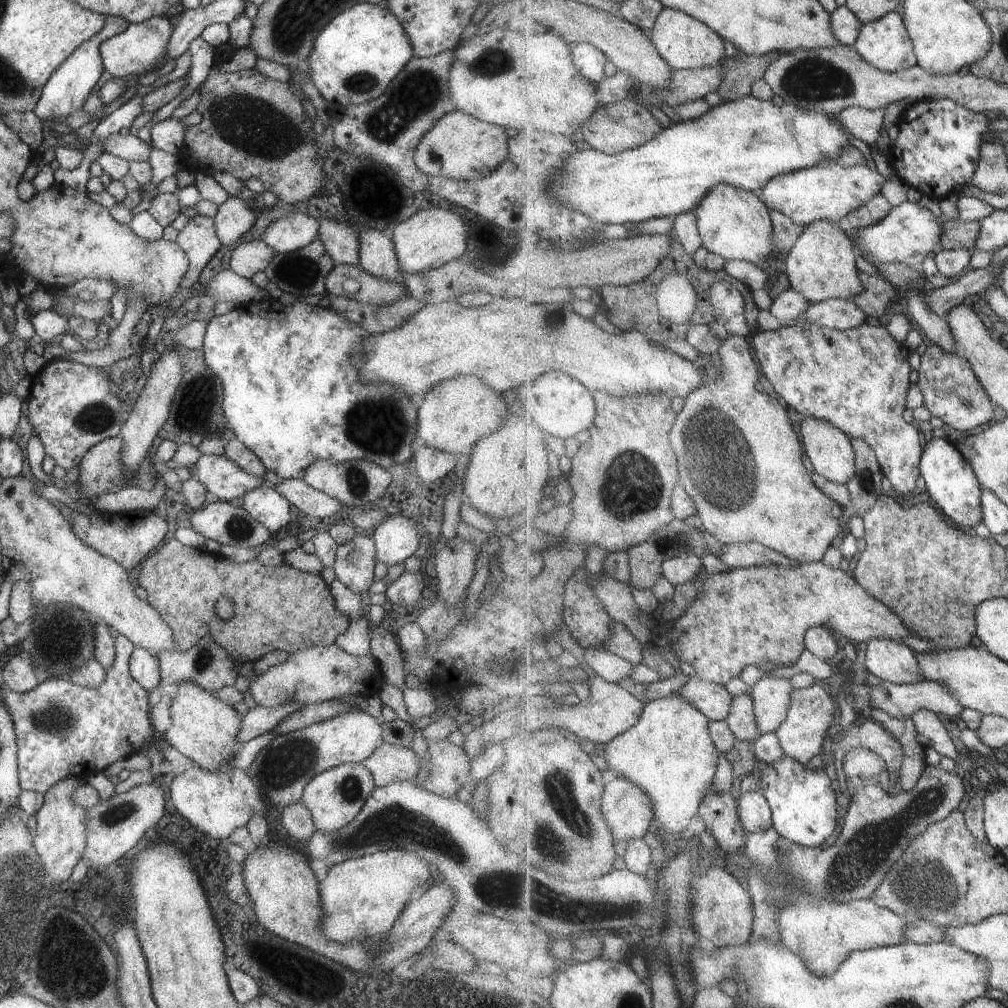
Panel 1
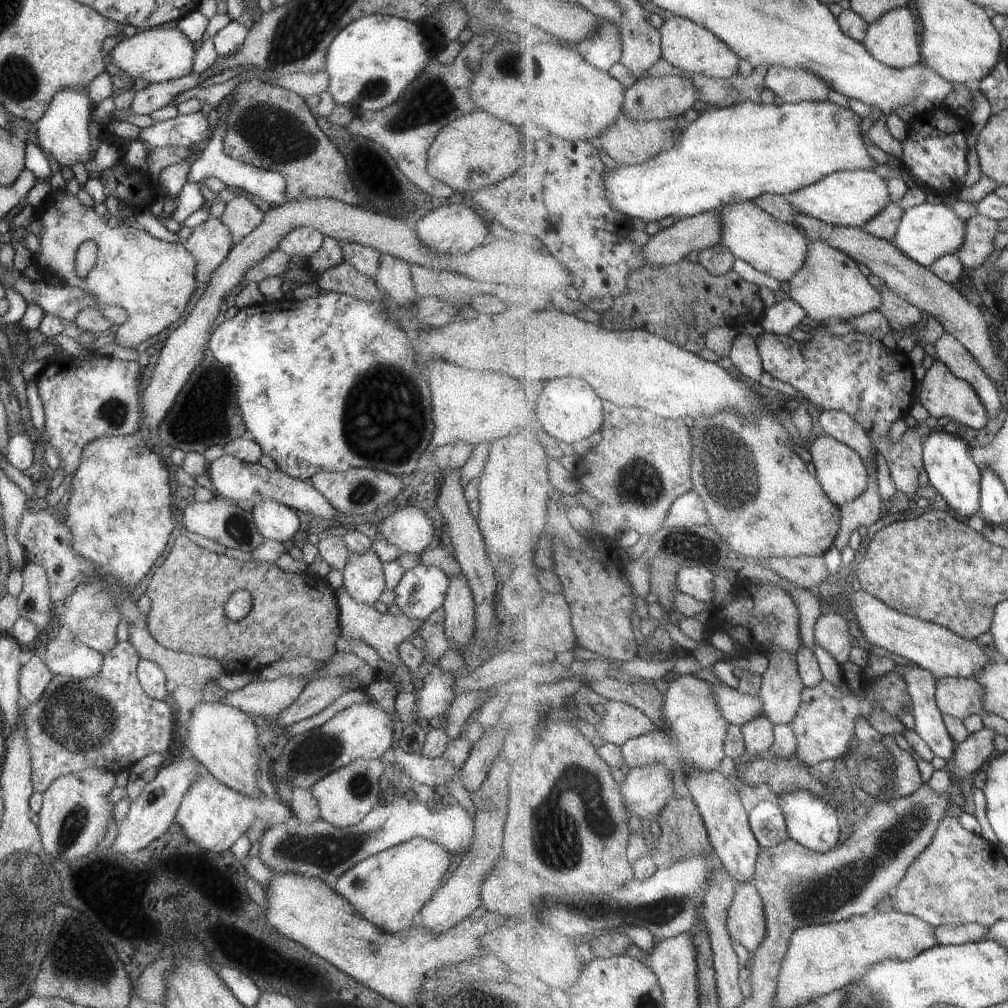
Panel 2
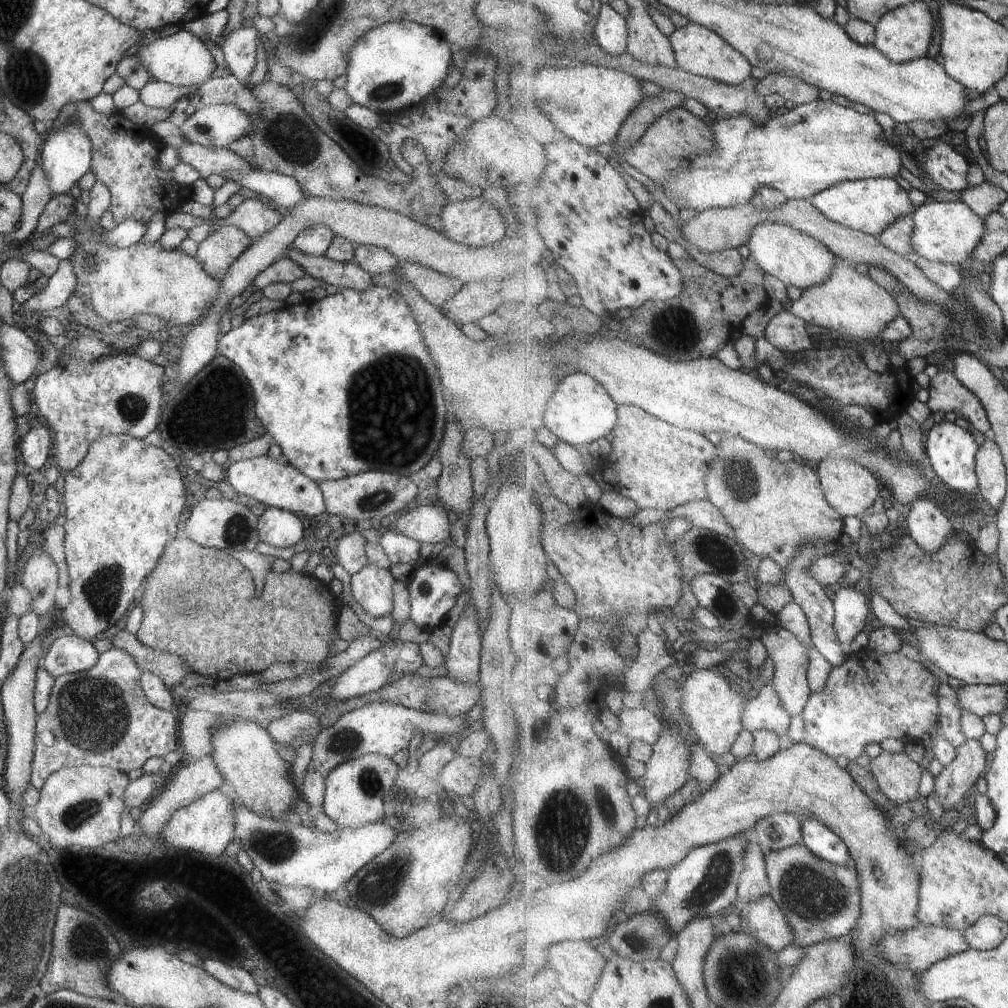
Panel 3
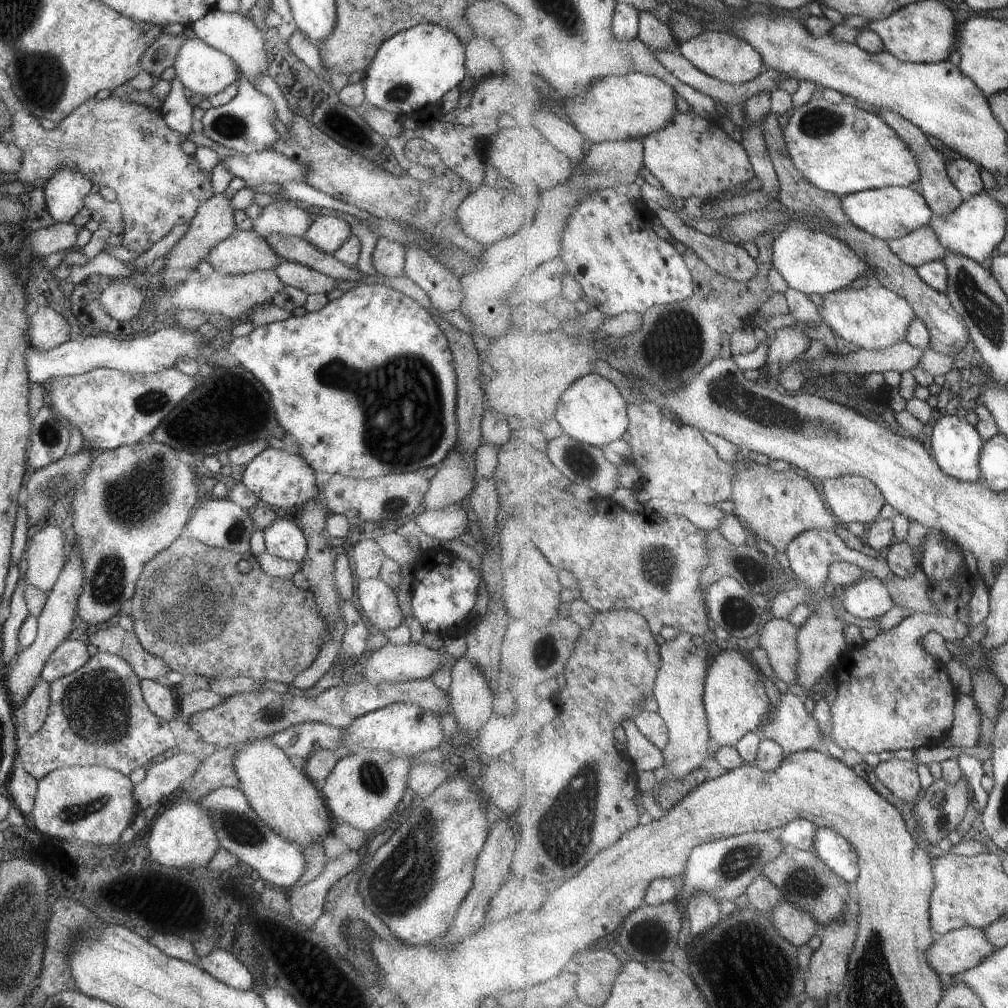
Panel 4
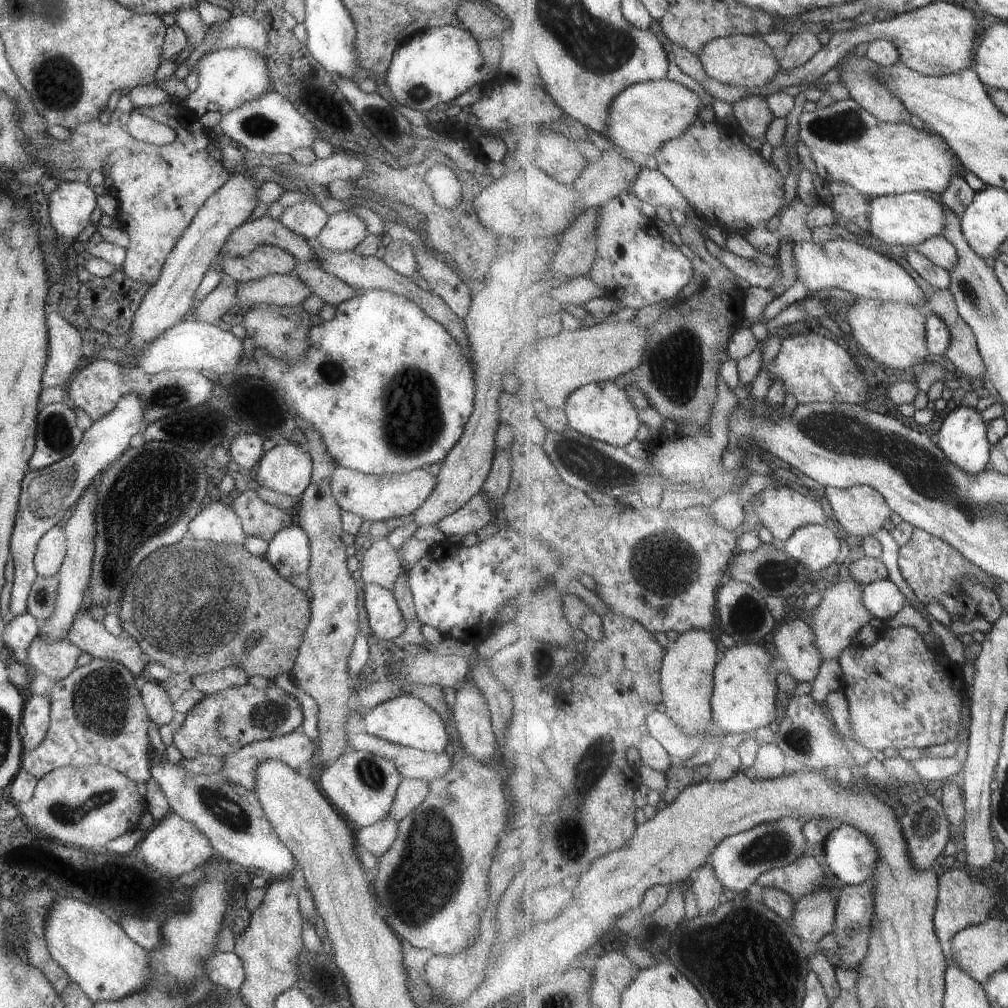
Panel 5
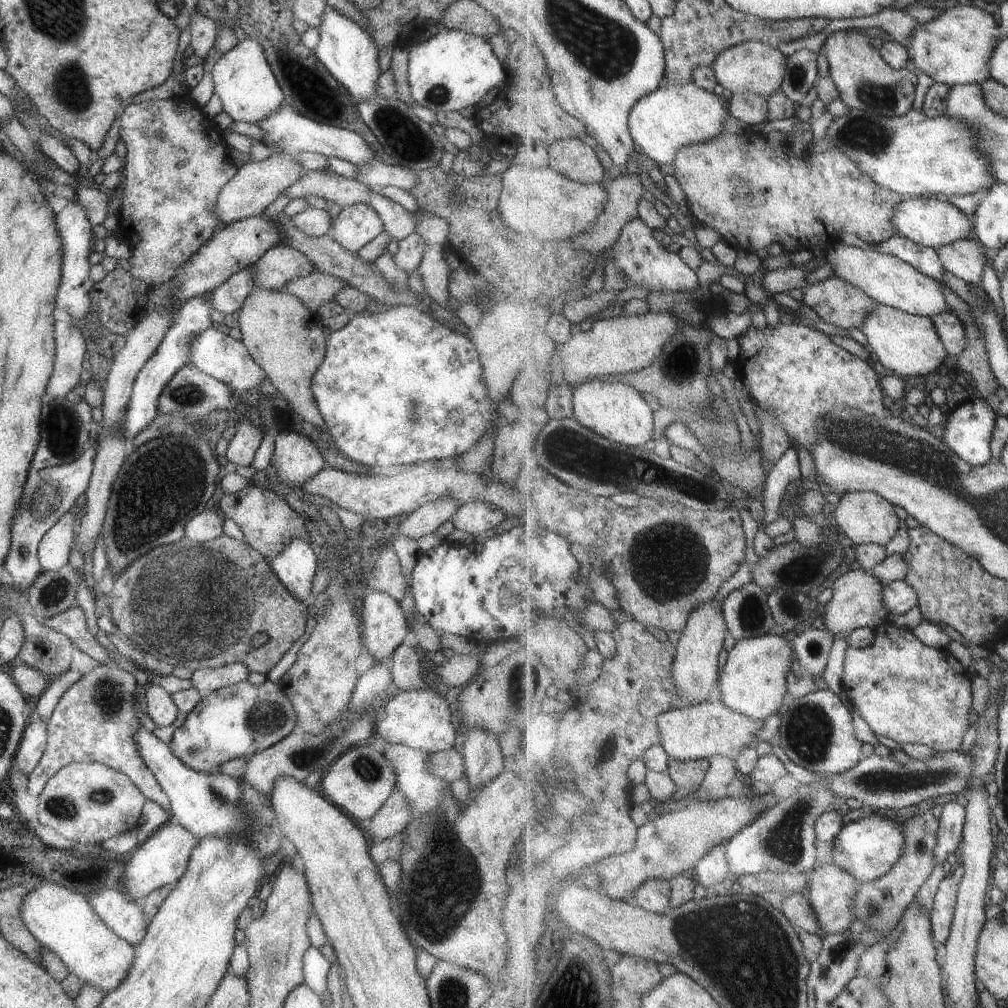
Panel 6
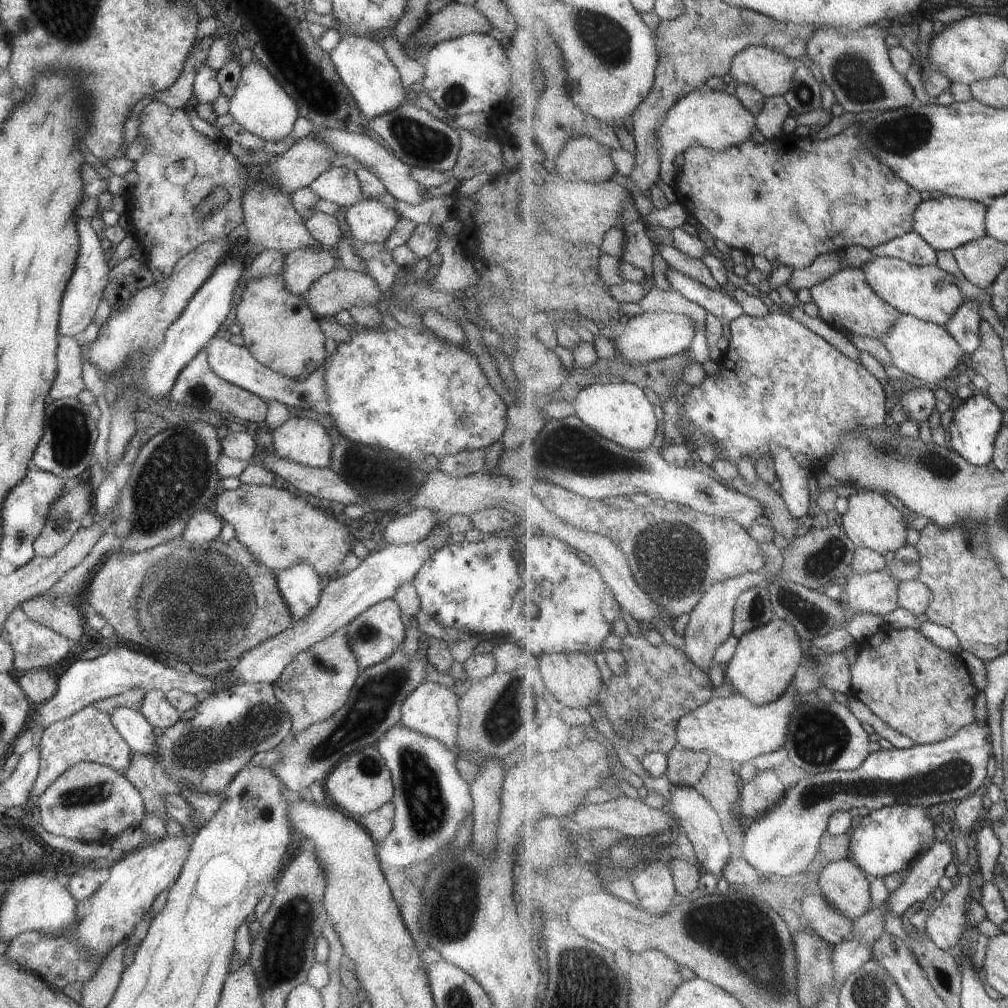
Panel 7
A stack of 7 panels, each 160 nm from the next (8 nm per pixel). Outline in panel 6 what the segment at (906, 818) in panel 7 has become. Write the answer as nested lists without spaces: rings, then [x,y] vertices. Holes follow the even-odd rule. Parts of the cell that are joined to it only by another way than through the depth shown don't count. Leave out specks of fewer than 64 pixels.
[[[843,810],[827,811],[820,816],[816,824],[816,835],[819,840],[835,842],[828,849],[828,860],[844,868],[860,883],[868,883],[883,878],[901,860],[908,847],[906,828],[903,823],[883,816],[872,815],[856,822],[843,824]]]

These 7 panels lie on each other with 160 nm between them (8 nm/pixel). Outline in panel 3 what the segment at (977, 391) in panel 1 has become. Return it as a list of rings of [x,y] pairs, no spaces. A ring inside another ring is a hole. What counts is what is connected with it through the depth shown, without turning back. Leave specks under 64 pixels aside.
[[[941,370],[930,379],[929,399],[931,412],[959,412],[973,427],[989,437],[992,425],[979,398],[966,388],[951,371]]]

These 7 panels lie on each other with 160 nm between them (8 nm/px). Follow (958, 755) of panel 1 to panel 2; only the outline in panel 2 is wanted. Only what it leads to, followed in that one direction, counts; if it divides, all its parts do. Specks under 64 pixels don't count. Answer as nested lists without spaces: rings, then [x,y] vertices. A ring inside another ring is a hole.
[[[895,665],[894,670],[901,670],[903,672],[901,676],[904,676],[905,684],[907,684],[908,694],[912,702],[912,714],[915,723],[914,731],[925,741],[935,756],[939,756],[947,762],[953,760],[956,752],[955,741],[949,735],[943,714],[939,706],[937,706],[936,677],[929,670],[921,668],[921,666]]]

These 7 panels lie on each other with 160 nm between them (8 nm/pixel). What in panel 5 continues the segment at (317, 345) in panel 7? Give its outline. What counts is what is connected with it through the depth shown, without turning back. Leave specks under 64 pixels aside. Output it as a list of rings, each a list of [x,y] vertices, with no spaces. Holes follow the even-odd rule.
[[[257,304],[253,308],[246,309],[242,312],[243,328],[246,337],[251,339],[253,346],[259,346],[261,350],[269,352],[277,360],[293,362],[301,360],[305,354],[305,336],[309,328],[313,325],[313,318],[309,316],[301,306],[273,306],[273,304]],[[296,420],[295,425],[303,431],[306,438],[306,447],[312,462],[311,482],[303,493],[299,496],[299,504],[297,505],[297,514],[299,511],[299,528],[307,534],[307,540],[310,548],[309,566],[307,566],[306,575],[309,578],[309,590],[311,590],[310,599],[310,620],[303,632],[302,642],[298,648],[297,656],[291,668],[290,679],[295,688],[299,688],[301,692],[309,694],[317,702],[318,714],[316,718],[316,728],[319,733],[319,754],[313,754],[310,762],[327,766],[332,764],[339,756],[346,751],[345,744],[345,722],[354,715],[352,705],[352,680],[347,676],[347,658],[351,652],[351,644],[355,640],[355,634],[358,630],[358,611],[357,611],[357,590],[355,590],[354,579],[352,574],[347,570],[345,564],[346,547],[341,542],[341,511],[337,507],[333,496],[330,494],[329,474],[334,470],[335,466],[329,460],[329,454],[325,452],[325,446],[319,434],[313,428],[302,420]]]

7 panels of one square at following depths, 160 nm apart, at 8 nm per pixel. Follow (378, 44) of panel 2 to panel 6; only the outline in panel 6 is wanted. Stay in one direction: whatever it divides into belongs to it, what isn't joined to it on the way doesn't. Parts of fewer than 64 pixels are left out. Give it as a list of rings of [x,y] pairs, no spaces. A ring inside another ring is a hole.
[[[439,27],[435,36],[411,48],[408,54],[410,98],[433,112],[451,112],[473,106],[487,90],[509,80],[501,54],[492,40],[455,29]]]

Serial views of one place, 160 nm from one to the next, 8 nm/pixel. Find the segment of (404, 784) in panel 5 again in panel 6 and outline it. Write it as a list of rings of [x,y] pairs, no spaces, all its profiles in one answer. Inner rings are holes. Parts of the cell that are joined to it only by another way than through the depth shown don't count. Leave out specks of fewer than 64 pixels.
[[[394,790],[377,809],[376,814],[369,819],[367,832],[375,840],[382,841],[403,832],[410,820],[410,811],[405,797],[399,791]]]

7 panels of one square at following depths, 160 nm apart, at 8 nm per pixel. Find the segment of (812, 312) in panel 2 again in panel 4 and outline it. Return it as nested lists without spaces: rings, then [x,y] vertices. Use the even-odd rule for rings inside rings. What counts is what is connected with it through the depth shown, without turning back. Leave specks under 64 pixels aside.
[[[870,281],[860,290],[843,289],[821,297],[821,316],[827,326],[838,335],[868,351],[887,350],[908,340],[909,325],[917,319],[915,309],[908,300],[900,297],[892,289]]]

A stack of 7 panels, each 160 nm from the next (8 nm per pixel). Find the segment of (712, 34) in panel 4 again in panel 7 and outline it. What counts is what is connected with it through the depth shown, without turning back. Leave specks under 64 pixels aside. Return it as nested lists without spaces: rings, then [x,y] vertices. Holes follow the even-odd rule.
[[[753,45],[732,58],[728,79],[753,85],[766,97],[785,96],[791,90],[798,61],[763,45]]]

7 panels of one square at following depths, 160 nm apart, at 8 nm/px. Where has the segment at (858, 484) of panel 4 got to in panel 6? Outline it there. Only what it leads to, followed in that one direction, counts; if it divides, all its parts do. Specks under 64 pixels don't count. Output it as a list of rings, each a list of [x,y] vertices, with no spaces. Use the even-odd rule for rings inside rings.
[[[855,491],[839,494],[840,502],[835,506],[834,518],[853,546],[875,543],[886,547],[899,532],[901,520],[895,514],[894,504],[873,491]]]

